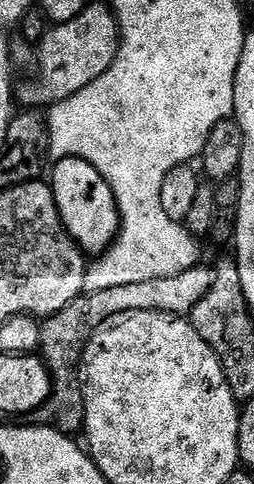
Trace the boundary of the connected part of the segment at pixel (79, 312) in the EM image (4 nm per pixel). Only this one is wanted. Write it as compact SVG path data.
M197 265L174 277L154 277L154 281L134 281L134 285L114 285L114 289L98 289L79 295L74 302L58 313L47 316L40 323L39 356L52 374L50 397L34 413L41 427L53 427L63 435L72 437L84 430L84 385L82 360L94 332L109 321L127 315L130 311L153 311L167 315L191 316L194 305L202 301L206 289L212 284L211 266Z

